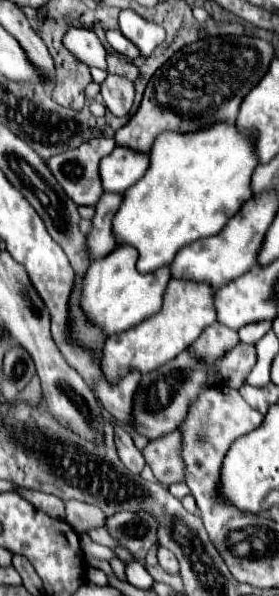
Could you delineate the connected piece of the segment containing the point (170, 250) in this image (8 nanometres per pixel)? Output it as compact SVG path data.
M217 124L193 134L163 132L155 140L149 152L149 170L135 186L125 190L123 202L113 218L113 238L117 244L129 244L139 250L139 272L153 272L167 266L173 262L177 250L189 242L219 234L227 220L253 196L251 174L259 162L251 140L249 134L239 134L237 128L229 124Z

